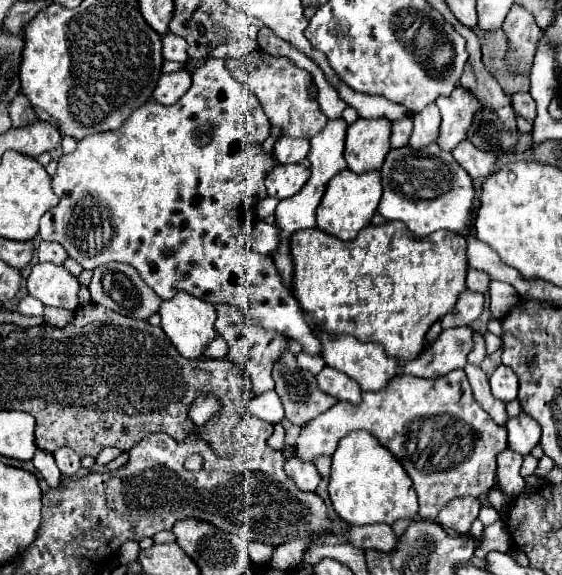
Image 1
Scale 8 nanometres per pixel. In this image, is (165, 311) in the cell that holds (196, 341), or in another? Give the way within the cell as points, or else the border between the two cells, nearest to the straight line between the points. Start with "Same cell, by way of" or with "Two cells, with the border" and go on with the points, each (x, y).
Same cell, by way of (189, 340)

